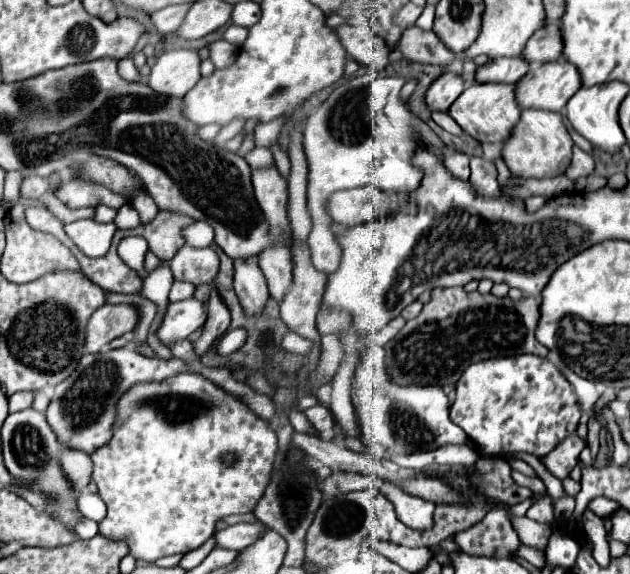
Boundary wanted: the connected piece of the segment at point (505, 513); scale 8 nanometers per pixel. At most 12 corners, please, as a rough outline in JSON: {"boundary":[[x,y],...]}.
{"boundary":[[532,498],[455,534],[460,550],[508,558],[520,546],[510,515],[526,514]]}

